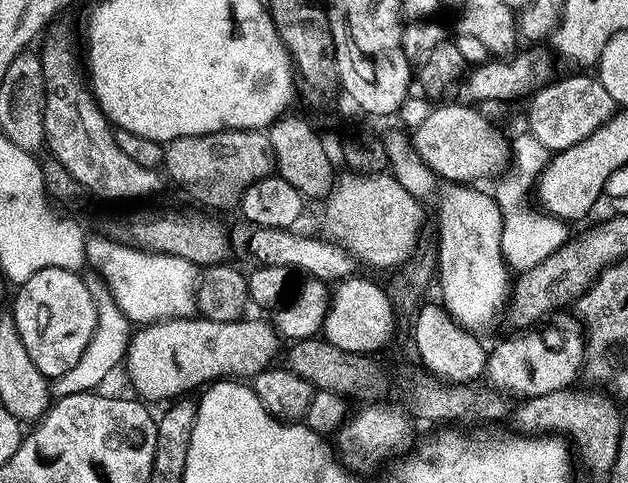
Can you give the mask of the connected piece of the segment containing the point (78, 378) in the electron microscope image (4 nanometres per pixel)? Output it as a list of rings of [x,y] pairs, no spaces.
[[[92,276],[87,279],[88,289],[94,298],[96,308],[96,326],[91,340],[83,351],[75,366],[66,374],[57,377],[52,384],[53,393],[57,397],[71,395],[72,393],[91,392],[99,389],[99,386],[108,374],[123,363],[127,357],[128,344],[131,340],[132,323],[121,312],[116,300],[112,296],[106,284],[100,277]]]

